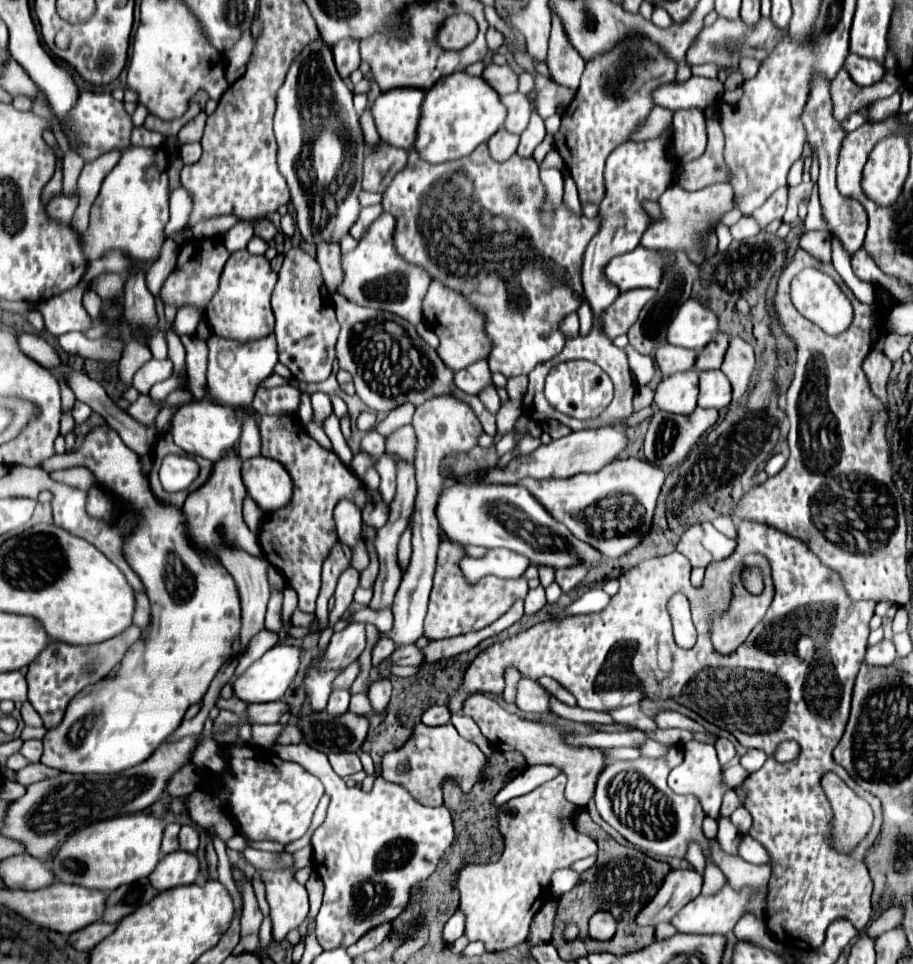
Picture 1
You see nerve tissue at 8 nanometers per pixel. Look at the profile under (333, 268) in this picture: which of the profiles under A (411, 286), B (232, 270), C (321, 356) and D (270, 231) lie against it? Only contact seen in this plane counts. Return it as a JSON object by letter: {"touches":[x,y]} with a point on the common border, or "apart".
{"A":{"touches":[342,273]},"B":"apart","C":{"touches":[322,276]},"D":"apart"}

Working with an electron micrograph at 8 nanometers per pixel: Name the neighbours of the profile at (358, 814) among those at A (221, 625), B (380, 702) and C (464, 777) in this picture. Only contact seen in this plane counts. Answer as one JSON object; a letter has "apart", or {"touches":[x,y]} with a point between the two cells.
{"A":"apart","B":"apart","C":{"touches":[409,793]}}

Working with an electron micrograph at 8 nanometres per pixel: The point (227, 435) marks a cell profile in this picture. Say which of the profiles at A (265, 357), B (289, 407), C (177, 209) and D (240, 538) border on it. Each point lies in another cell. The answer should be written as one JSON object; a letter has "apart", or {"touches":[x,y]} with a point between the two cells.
{"A":{"touches":[220,403]},"B":"apart","C":"apart","D":{"touches":[224,453]}}

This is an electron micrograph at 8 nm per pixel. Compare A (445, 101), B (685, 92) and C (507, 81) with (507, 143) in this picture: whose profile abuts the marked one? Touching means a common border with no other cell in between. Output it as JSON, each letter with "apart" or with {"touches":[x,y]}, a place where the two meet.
{"A":{"touches":[493,134]},"B":"apart","C":"apart"}

